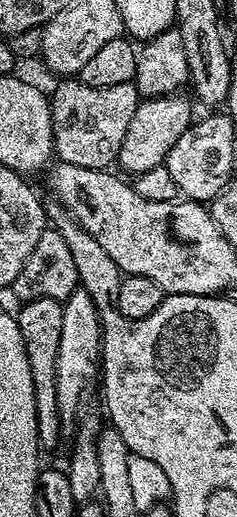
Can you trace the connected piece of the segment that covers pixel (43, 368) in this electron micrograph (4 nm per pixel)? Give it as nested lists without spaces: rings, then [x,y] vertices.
[[[38,298],[19,305],[16,316],[26,342],[26,354],[30,358],[30,374],[34,374],[34,406],[38,418],[38,434],[41,449],[56,448],[60,444],[60,419],[58,418],[58,390],[56,389],[56,367],[58,366],[58,342],[62,342],[63,303],[54,298]]]

